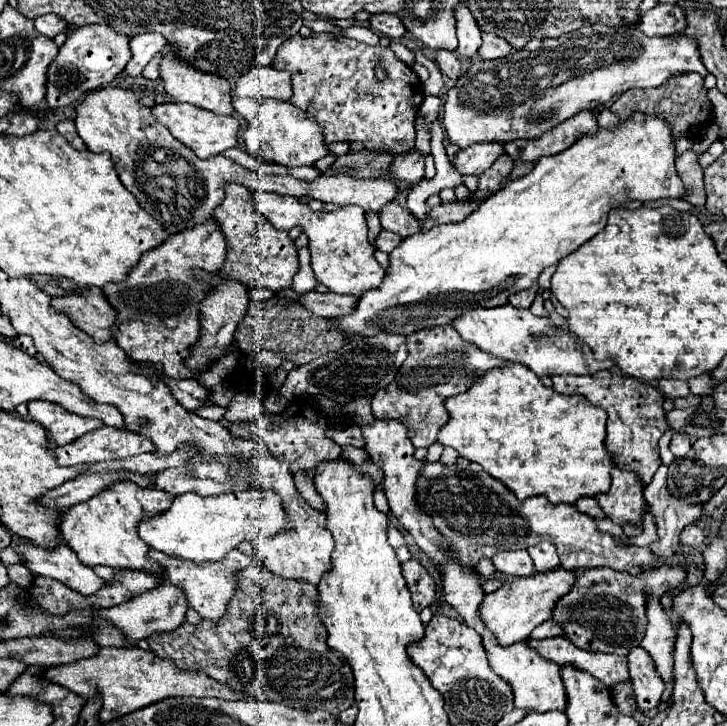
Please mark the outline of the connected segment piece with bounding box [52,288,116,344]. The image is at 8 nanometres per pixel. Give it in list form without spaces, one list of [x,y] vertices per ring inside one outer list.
[[[90,288],[86,298],[84,294],[70,292],[66,296],[52,298],[52,304],[56,310],[66,312],[70,320],[74,320],[74,326],[92,336],[98,344],[114,340],[110,326],[116,320],[116,310],[108,304],[100,288]]]

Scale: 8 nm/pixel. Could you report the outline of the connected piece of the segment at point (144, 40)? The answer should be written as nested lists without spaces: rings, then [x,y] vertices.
[[[156,32],[138,34],[132,38],[132,60],[126,66],[126,74],[140,76],[144,66],[166,48],[166,38]]]

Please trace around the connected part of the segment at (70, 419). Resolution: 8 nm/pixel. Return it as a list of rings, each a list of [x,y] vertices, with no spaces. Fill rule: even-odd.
[[[44,400],[28,402],[28,414],[38,424],[44,424],[44,428],[48,430],[48,436],[58,446],[66,446],[66,444],[74,442],[76,438],[80,438],[82,434],[102,426],[100,420],[76,416],[76,414],[64,410],[60,404],[44,402]]]

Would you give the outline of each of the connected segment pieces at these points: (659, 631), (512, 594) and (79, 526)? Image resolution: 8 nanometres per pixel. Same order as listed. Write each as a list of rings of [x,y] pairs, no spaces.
[[[650,596],[646,600],[646,634],[640,646],[650,654],[656,674],[664,680],[666,688],[662,694],[662,702],[668,702],[674,690],[674,642],[676,632],[668,614],[662,610],[660,602]]]
[[[558,566],[556,570],[546,572],[546,574],[536,572],[528,578],[506,580],[496,592],[492,592],[484,598],[484,602],[480,606],[482,622],[494,632],[494,636],[498,638],[498,642],[502,646],[510,646],[514,642],[526,640],[536,626],[550,620],[556,602],[562,596],[566,596],[572,590],[572,586],[574,586],[574,572],[566,570],[562,566]]]
[[[118,482],[106,488],[106,492],[100,492],[100,496],[70,506],[62,514],[60,532],[66,546],[70,546],[70,550],[78,554],[78,560],[88,568],[110,566],[114,570],[142,570],[162,576],[164,570],[160,564],[148,556],[150,546],[138,536],[138,524],[144,518],[166,512],[170,504],[172,496],[158,488],[138,488],[130,482]]]

